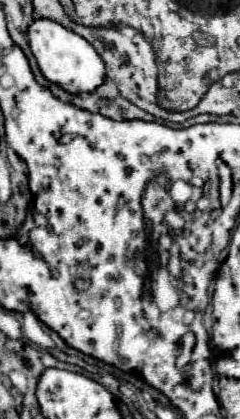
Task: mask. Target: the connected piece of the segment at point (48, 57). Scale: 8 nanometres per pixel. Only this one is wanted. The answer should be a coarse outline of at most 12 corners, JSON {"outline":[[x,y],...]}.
{"outline":[[37,19],[27,31],[47,81],[93,93],[105,63],[63,25]]}

